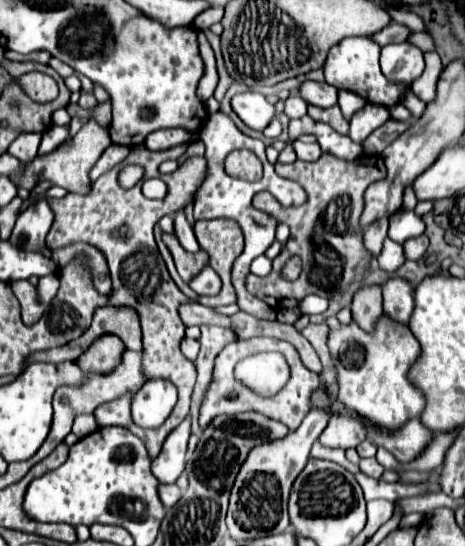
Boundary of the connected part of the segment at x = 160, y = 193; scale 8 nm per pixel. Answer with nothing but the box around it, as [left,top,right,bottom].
[143,179,167,199]

